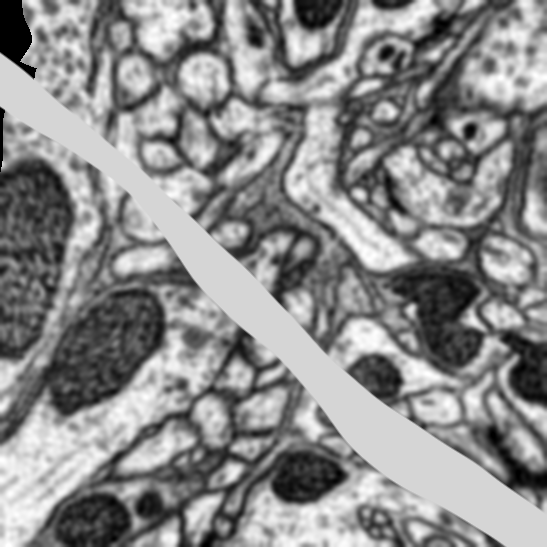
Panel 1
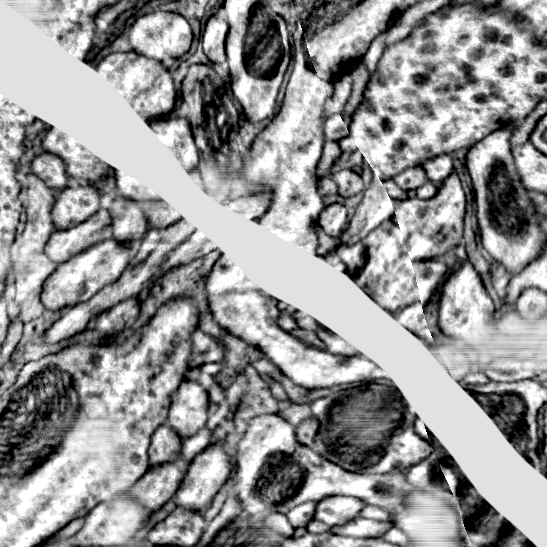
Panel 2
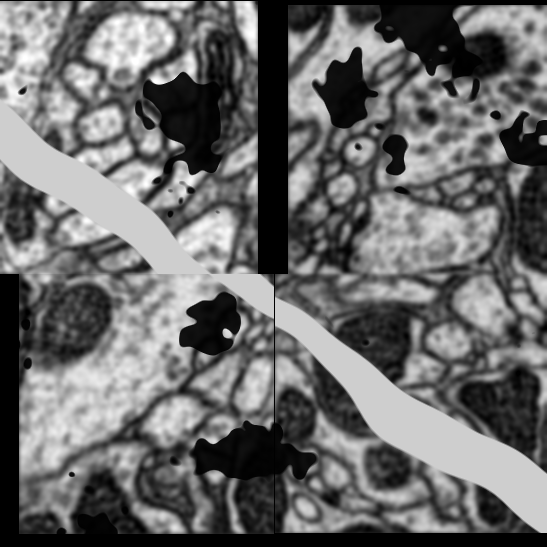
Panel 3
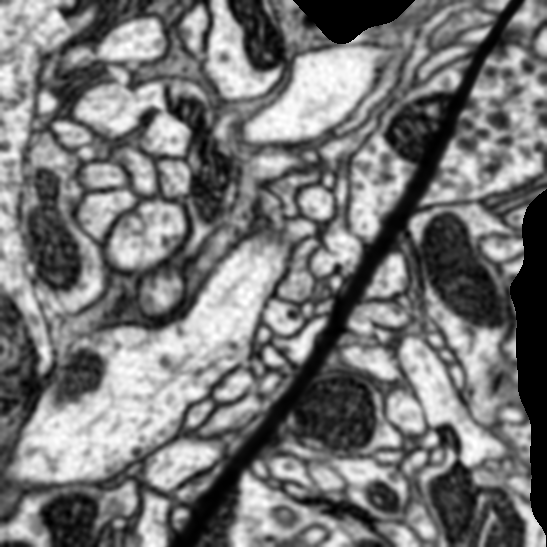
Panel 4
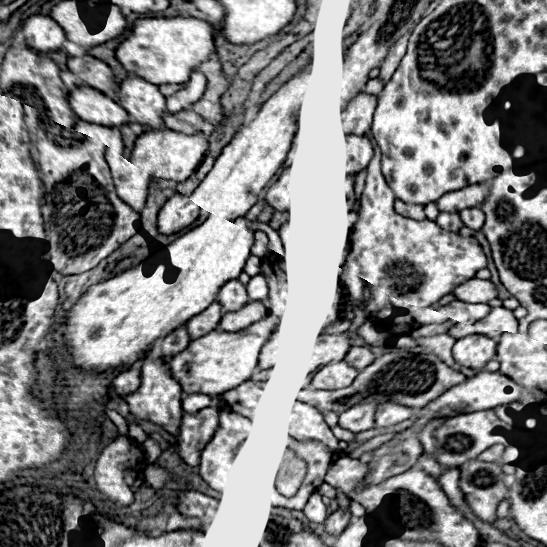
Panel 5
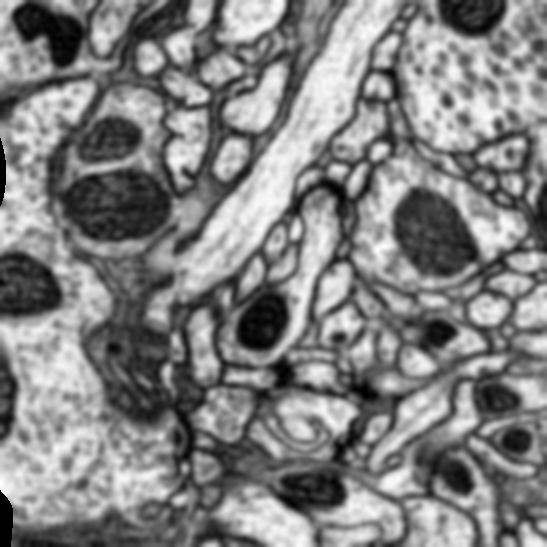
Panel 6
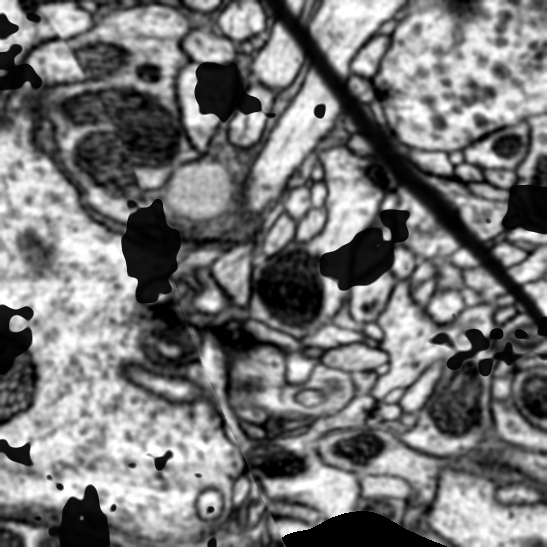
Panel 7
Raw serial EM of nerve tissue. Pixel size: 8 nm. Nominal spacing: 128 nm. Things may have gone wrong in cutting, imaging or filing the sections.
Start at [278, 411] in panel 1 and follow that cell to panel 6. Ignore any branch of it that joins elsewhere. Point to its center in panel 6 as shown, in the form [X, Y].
[337, 286]

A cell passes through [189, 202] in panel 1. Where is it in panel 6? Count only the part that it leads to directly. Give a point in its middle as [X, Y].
[255, 111]

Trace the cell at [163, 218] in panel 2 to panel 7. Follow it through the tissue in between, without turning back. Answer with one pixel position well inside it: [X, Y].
[245, 17]

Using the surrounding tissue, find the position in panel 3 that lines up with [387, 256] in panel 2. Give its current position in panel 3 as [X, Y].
[393, 227]

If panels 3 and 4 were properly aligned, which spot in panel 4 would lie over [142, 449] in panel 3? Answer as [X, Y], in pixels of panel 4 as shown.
[113, 510]

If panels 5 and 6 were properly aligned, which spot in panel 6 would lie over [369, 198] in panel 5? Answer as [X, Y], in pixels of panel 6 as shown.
[388, 136]

